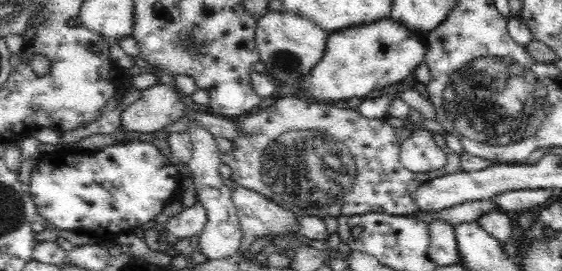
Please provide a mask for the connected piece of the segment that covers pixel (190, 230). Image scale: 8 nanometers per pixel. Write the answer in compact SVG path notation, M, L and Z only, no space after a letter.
M197 202L191 207L184 208L179 214L170 217L163 224L163 229L172 233L178 240L194 239L207 221L205 208L201 208L201 202Z

